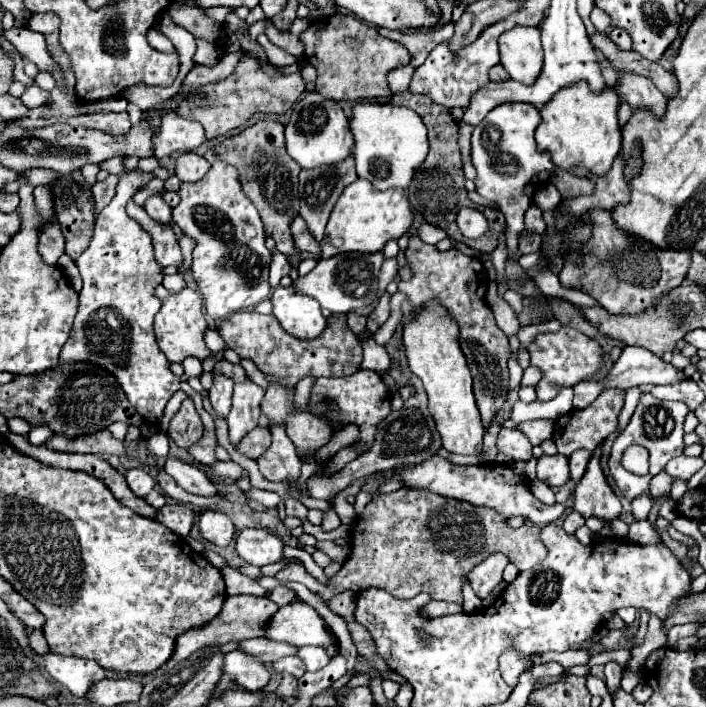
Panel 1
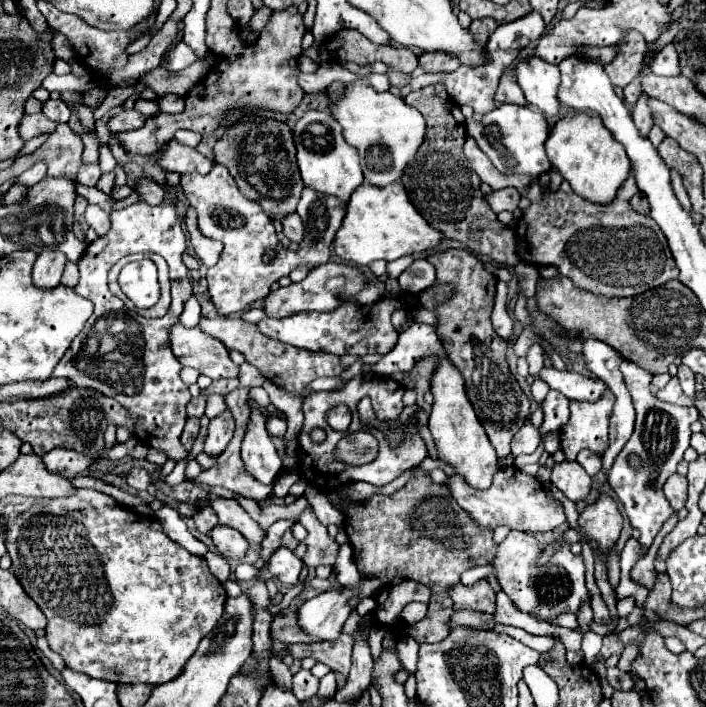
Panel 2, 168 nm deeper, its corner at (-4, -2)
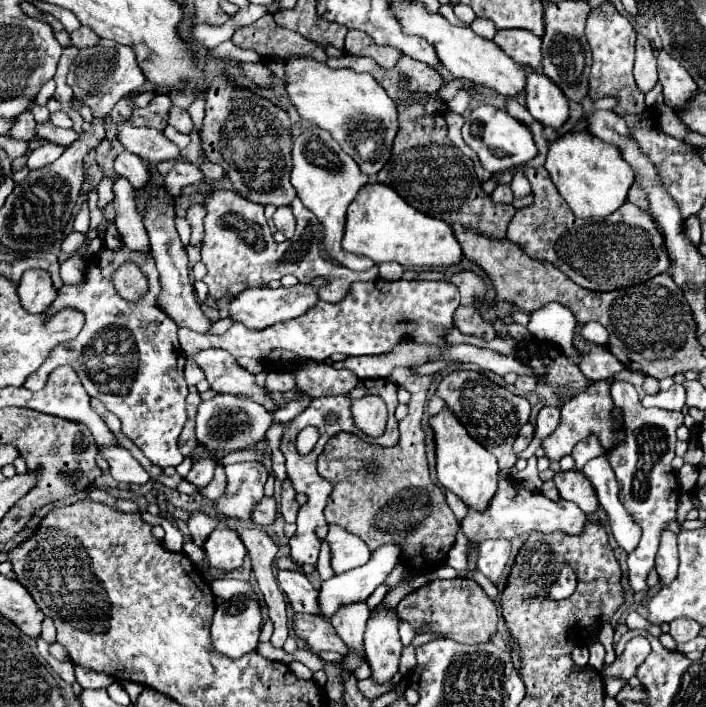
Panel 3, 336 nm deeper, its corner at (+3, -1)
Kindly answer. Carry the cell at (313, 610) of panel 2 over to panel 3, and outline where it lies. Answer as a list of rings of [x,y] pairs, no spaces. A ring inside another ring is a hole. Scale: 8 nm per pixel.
[[[384,545],[384,547],[378,547],[376,551],[372,551],[372,555],[370,555],[366,565],[362,565],[358,569],[352,569],[352,571],[346,571],[346,573],[340,573],[340,575],[324,581],[322,589],[320,589],[320,609],[322,609],[322,615],[326,619],[330,619],[342,605],[356,603],[356,601],[366,601],[372,595],[372,591],[392,573],[392,569],[396,565],[400,565],[400,547]]]

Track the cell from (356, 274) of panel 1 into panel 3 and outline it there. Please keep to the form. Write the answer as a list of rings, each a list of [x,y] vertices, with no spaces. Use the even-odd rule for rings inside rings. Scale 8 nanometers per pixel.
[[[316,279],[316,283],[312,283],[312,285],[298,283],[296,287],[290,287],[290,289],[284,289],[284,287],[270,289],[266,285],[264,287],[254,287],[254,289],[244,289],[230,303],[230,319],[234,323],[242,323],[242,325],[246,325],[248,329],[254,329],[254,331],[270,327],[270,325],[280,323],[280,321],[294,319],[294,317],[306,313],[306,309],[310,309],[318,301],[316,293],[318,293],[318,287],[322,287],[322,285],[324,285],[324,279]]]

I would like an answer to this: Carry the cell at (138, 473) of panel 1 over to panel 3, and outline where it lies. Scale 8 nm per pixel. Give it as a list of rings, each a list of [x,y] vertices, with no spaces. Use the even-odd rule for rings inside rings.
[[[112,445],[112,447],[98,447],[98,449],[102,457],[108,461],[110,475],[116,481],[132,485],[132,483],[146,483],[150,479],[150,475],[142,469],[142,465],[124,447]]]

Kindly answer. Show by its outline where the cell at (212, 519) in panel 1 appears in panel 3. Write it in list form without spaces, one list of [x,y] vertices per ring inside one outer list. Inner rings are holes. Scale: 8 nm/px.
[[[214,529],[204,543],[204,551],[210,567],[220,571],[240,569],[246,557],[246,547],[232,529]]]

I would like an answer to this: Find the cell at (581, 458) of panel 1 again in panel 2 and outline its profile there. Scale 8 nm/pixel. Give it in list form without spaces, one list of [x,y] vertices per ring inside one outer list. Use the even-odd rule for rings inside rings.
[[[583,450],[577,454],[577,462],[585,468],[585,472],[589,476],[595,476],[599,470],[601,470],[601,456],[597,456],[595,452],[591,450]]]

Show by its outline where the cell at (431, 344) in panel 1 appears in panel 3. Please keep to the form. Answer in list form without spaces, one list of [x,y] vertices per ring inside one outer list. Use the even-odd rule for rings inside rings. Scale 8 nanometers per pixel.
[[[444,409],[442,413],[434,415],[430,419],[430,427],[436,435],[436,469],[438,469],[438,481],[458,495],[470,509],[484,511],[488,503],[492,501],[492,495],[496,495],[498,487],[498,463],[496,457],[486,451],[480,443],[476,443],[464,427],[460,427],[460,421],[456,415],[452,415],[450,409]]]

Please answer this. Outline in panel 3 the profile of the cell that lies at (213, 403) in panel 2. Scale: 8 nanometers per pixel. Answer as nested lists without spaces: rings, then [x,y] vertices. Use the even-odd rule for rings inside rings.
[[[214,395],[208,401],[202,401],[196,415],[196,437],[198,443],[204,445],[208,451],[238,451],[248,449],[266,439],[266,431],[272,427],[272,413],[268,413],[262,405],[234,397],[234,395]]]

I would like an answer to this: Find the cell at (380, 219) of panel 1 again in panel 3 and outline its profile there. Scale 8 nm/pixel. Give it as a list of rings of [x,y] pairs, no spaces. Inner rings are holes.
[[[368,183],[366,187],[362,187],[348,207],[342,247],[348,253],[366,255],[374,263],[396,261],[406,269],[452,267],[462,259],[462,249],[452,233],[452,227],[412,209],[408,203],[404,203],[404,199],[400,199],[400,195],[396,195],[396,191],[382,183]]]

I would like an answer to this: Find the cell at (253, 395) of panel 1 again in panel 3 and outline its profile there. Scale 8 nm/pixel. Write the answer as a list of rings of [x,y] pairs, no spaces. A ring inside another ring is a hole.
[[[258,461],[226,465],[228,485],[220,499],[216,499],[216,509],[222,517],[250,521],[252,507],[264,497],[266,467]]]

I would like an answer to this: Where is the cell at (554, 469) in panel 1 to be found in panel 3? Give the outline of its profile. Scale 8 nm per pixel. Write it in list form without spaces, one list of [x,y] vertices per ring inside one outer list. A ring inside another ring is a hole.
[[[560,471],[554,475],[554,483],[560,491],[560,497],[574,501],[586,515],[598,509],[596,491],[580,471]]]

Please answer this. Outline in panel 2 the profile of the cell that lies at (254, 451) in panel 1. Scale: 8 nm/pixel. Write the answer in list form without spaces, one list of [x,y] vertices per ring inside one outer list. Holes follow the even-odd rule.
[[[271,416],[267,420],[267,432],[275,438],[285,438],[285,432],[287,432],[287,424],[283,420],[279,420],[277,416]]]

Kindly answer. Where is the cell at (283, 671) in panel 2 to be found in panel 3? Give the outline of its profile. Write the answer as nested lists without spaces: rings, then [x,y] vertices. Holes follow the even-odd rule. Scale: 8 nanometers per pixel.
[[[222,519],[222,525],[236,529],[248,549],[248,557],[252,559],[252,573],[254,573],[254,577],[258,581],[258,589],[266,601],[268,617],[274,623],[274,635],[272,635],[270,643],[274,647],[282,647],[288,637],[288,617],[286,617],[284,593],[280,591],[278,581],[272,573],[272,561],[276,557],[278,547],[262,529],[244,529],[238,525],[238,521],[232,521],[232,519]]]

